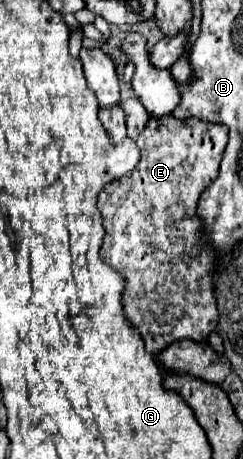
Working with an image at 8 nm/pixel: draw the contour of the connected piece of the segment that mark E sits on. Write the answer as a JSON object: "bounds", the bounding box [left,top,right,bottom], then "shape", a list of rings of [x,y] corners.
{"bounds":[97,115,227,355],"shape":[[[167,115],[167,117],[151,117],[145,131],[139,135],[137,139],[137,147],[141,151],[141,161],[139,165],[123,179],[117,179],[113,183],[107,183],[101,193],[99,193],[99,201],[97,201],[97,209],[101,211],[103,215],[103,227],[105,227],[105,239],[103,239],[103,245],[99,249],[99,257],[111,267],[115,269],[123,279],[125,279],[125,291],[121,295],[121,305],[123,305],[123,315],[125,319],[131,323],[133,329],[137,329],[145,341],[145,347],[151,355],[157,355],[157,351],[161,351],[161,347],[167,347],[169,343],[173,341],[181,341],[181,339],[191,339],[191,341],[207,341],[209,333],[217,327],[217,319],[219,319],[219,313],[217,313],[217,301],[213,297],[213,271],[215,271],[215,255],[213,255],[213,249],[207,245],[205,239],[199,237],[199,231],[201,231],[201,221],[197,219],[195,215],[195,209],[197,209],[197,201],[199,201],[199,195],[217,179],[217,171],[219,171],[219,161],[221,161],[221,155],[225,151],[225,145],[227,145],[227,127],[225,125],[217,125],[217,123],[209,123],[209,121],[201,121],[201,119],[175,119],[173,115]]]}

